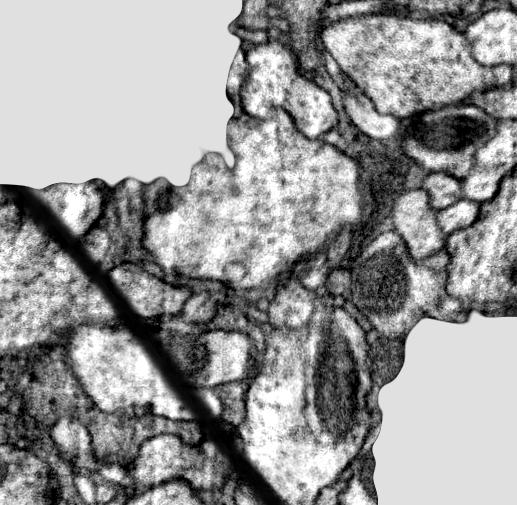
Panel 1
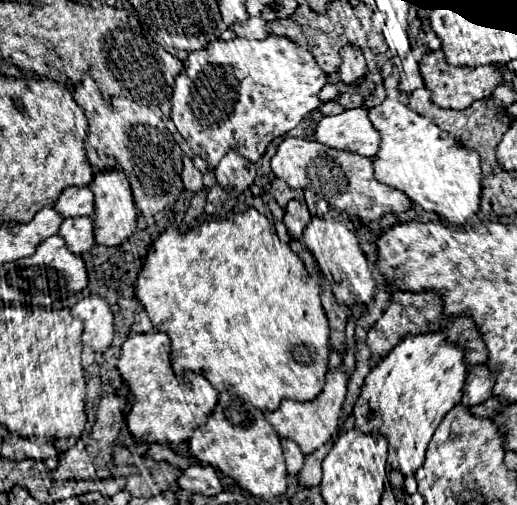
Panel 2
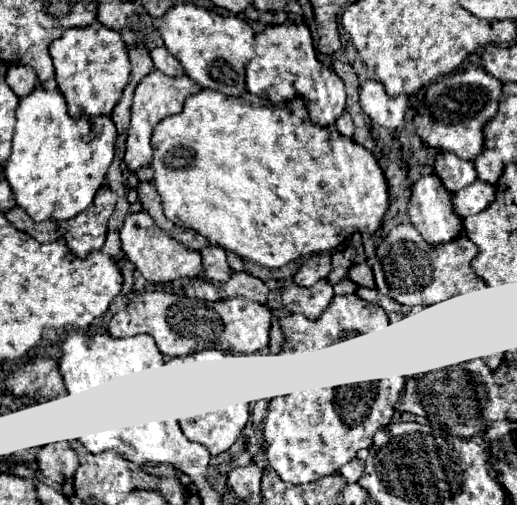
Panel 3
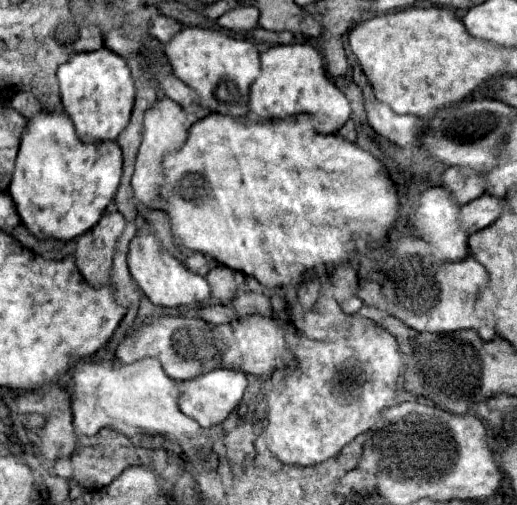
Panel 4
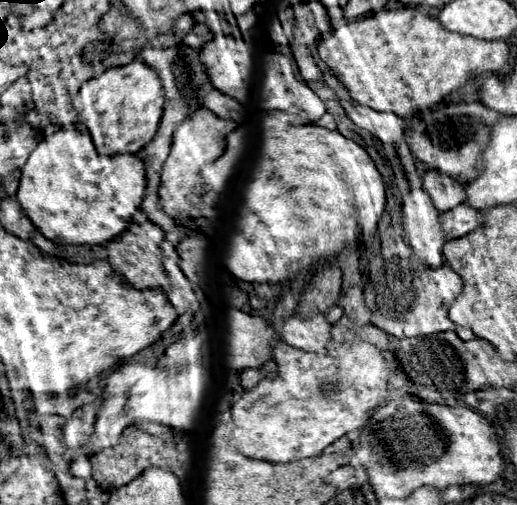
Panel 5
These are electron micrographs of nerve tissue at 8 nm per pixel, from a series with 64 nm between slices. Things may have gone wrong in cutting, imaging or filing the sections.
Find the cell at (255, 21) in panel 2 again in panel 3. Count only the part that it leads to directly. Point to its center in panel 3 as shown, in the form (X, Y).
(354, 471)

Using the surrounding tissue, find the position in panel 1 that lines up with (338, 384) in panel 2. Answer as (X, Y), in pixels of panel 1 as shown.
(133, 189)

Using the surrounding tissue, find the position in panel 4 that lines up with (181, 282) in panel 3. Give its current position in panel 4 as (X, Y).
(187, 305)

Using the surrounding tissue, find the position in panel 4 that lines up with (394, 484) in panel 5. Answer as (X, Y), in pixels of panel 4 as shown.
(401, 491)

